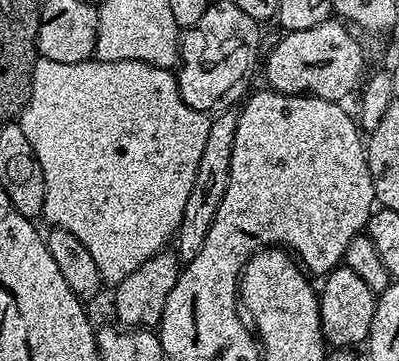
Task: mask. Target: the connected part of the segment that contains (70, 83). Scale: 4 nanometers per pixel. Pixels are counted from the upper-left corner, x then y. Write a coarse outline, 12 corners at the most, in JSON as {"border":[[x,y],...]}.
{"border":[[39,58],[41,218],[116,285],[175,238],[211,116],[173,70]]}

